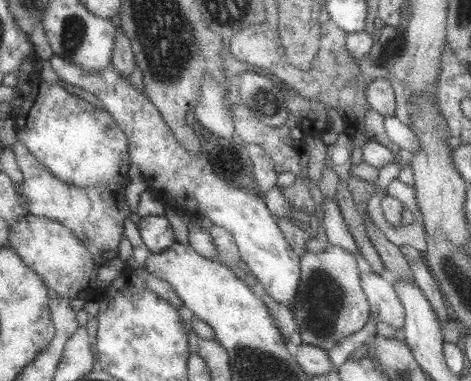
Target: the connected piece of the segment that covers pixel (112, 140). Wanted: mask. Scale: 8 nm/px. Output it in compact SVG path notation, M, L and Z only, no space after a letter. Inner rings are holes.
M43 78L34 86L34 100L30 110L27 110L24 118L17 120L17 133L20 141L24 143L34 156L41 160L44 165L63 182L76 184L79 188L92 188L104 186L114 182L126 166L126 173L132 164L130 156L129 136L118 125L117 120L105 109L96 108L92 102L79 98L76 94L68 92L60 84L46 82Z

